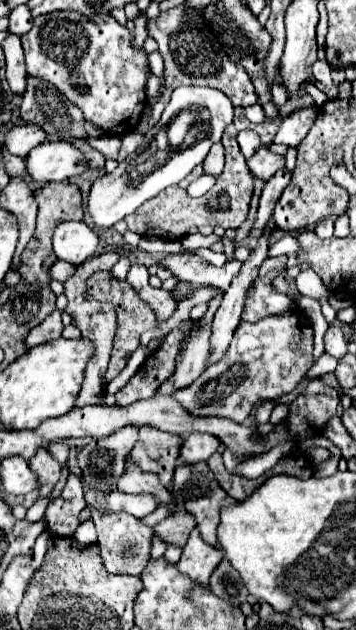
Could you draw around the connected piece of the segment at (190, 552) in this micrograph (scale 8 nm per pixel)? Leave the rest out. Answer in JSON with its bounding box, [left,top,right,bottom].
[176,529,222,585]

